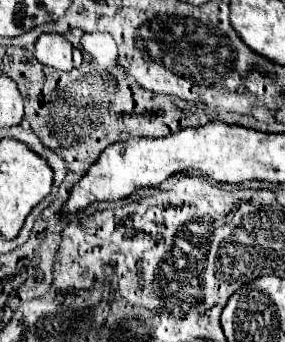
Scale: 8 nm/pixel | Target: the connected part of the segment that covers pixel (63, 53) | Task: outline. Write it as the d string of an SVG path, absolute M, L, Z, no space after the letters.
M41 34L39 40L35 42L35 58L41 64L51 66L55 70L67 72L73 68L71 50L73 46L61 34Z

